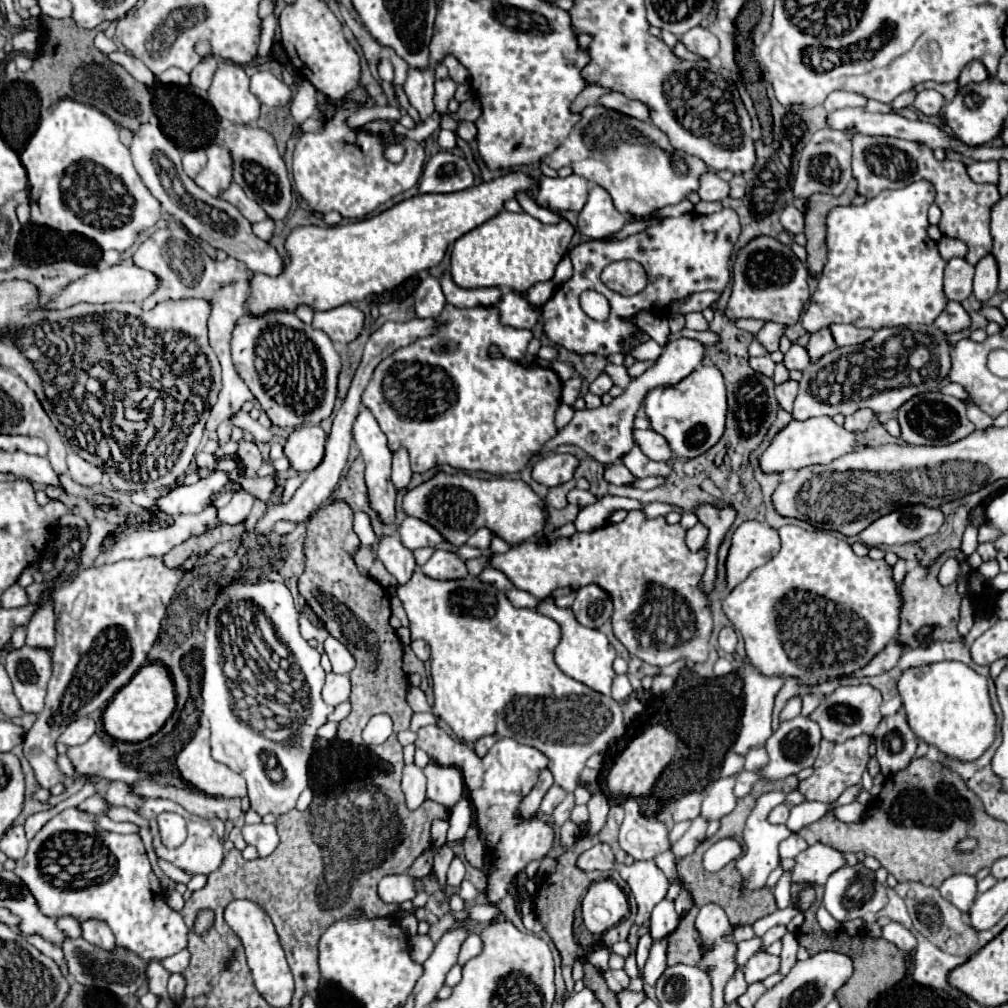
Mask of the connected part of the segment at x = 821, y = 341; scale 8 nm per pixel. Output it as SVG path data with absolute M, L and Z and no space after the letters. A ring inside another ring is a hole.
M822 329L822 331L818 331L818 333L812 333L812 335L810 335L810 341L808 341L808 345L806 345L806 351L808 351L808 357L810 357L812 363L818 361L822 355L834 351L834 349L836 349L836 343L834 343L834 339L832 339L830 329Z

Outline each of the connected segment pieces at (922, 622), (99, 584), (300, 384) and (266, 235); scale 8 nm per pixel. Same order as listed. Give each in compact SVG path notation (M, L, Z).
M946 551L932 567L914 567L906 573L904 581L898 587L898 593L902 597L902 609L900 609L900 629L896 641L904 645L906 649L924 647L930 645L934 639L940 641L954 641L958 637L956 625L958 625L958 607L960 607L960 595L957 592L957 582L942 587L938 583L938 574L942 564L949 558L964 559L960 551Z
M242 537L232 539L204 555L190 557L180 569L166 567L160 557L82 569L54 593L56 647L52 651L52 679L48 683L46 707L24 737L24 755L44 789L62 783L62 771L54 761L58 755L56 739L72 721L104 707L140 671L150 647L158 639L166 607L184 575L218 559L234 557L240 545Z
M278 311L262 317L246 313L234 329L232 357L238 375L274 425L318 425L330 417L336 399L340 357L326 333L302 323L294 313Z
M140 123L140 127L132 135L134 137L132 137L130 151L132 151L134 165L136 165L142 181L152 191L152 195L162 203L162 209L166 213L170 213L176 221L180 221L194 237L200 237L202 241L210 243L214 249L226 251L230 257L246 263L246 267L252 269L254 273L278 275L284 269L284 259L276 253L276 249L270 243L266 243L274 231L272 219L254 223L250 229L250 223L238 213L238 209L234 205L230 205L224 199L210 197L204 189L200 189L182 171L180 151L162 135L158 125Z

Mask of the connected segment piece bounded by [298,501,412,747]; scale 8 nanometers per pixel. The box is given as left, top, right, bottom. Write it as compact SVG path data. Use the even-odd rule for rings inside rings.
M332 501L322 505L308 521L304 539L306 569L298 579L298 591L324 623L326 631L342 641L350 653L354 653L356 667L350 673L352 711L346 719L338 723L338 739L350 741L360 747L368 747L362 741L362 719L370 719L376 713L388 713L394 721L394 731L410 727L412 709L406 703L408 675L402 671L402 643L396 631L390 627L390 597L382 585L374 579L362 575L354 563L354 553L358 549L358 535L352 529L354 511L346 501ZM352 619L360 623L356 627L358 637L352 637ZM364 707L364 715L362 715Z

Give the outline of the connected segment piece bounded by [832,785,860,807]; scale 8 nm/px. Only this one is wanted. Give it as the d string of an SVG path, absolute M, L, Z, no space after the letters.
M854 785L854 787L848 787L834 803L832 803L832 807L840 807L840 805L846 805L846 803L852 803L854 799L856 799L856 795L858 795L858 791L860 791L860 787L858 785Z

